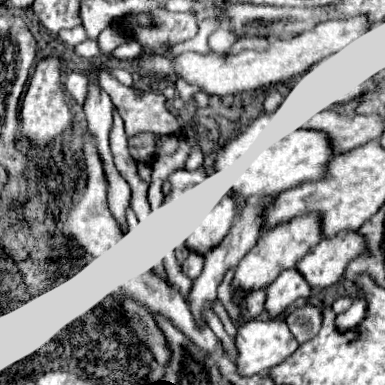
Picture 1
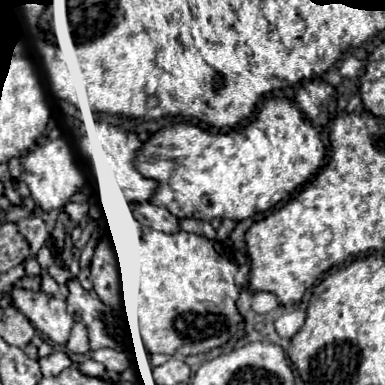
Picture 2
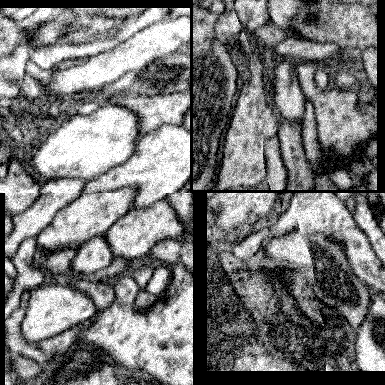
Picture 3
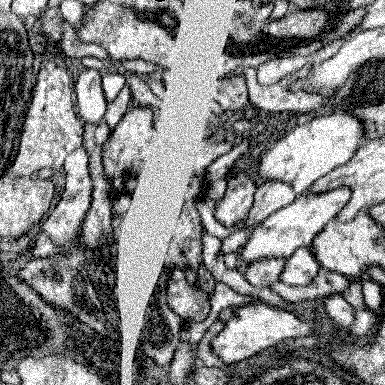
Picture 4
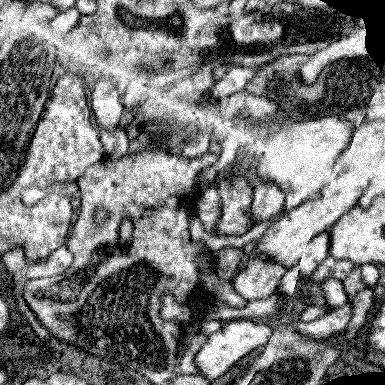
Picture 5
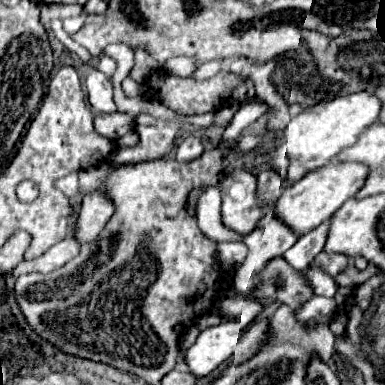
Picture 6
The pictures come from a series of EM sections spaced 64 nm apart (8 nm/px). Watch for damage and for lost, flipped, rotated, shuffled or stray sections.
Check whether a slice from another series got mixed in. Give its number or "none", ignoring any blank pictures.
2

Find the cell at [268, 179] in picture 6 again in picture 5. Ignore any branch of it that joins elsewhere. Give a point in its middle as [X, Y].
[269, 201]

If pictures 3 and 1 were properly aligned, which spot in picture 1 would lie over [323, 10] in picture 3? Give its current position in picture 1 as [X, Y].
[132, 14]

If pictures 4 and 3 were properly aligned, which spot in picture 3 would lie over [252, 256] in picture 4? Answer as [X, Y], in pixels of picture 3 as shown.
[53, 239]

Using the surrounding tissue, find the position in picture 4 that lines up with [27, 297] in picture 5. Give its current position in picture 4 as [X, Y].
[14, 280]

